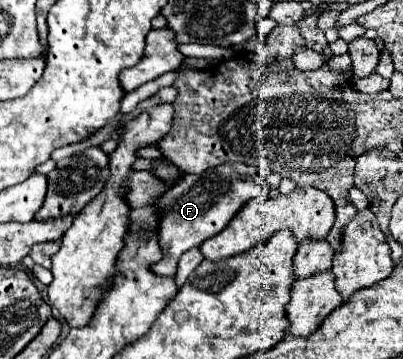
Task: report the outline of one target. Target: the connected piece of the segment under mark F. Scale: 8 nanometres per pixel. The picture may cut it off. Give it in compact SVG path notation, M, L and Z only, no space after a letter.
M224 163L200 175L184 175L184 179L168 189L158 201L162 213L160 247L164 251L164 257L152 271L158 275L176 275L176 265L184 251L188 251L190 247L200 247L206 239L218 235L246 201L268 199L268 191L270 185L266 177L256 167L242 163Z

